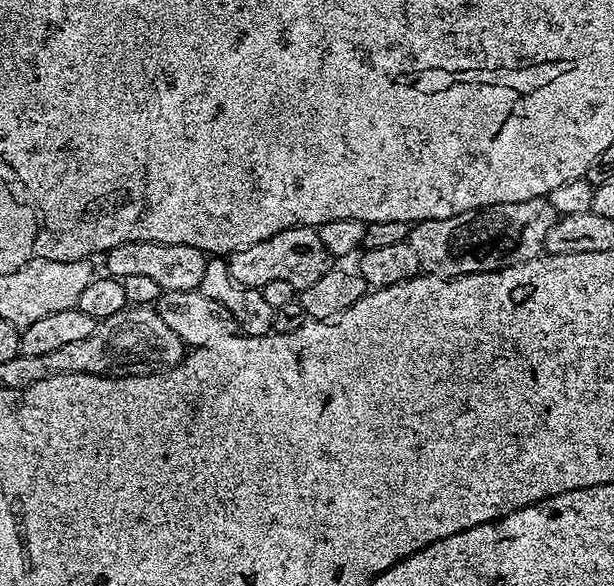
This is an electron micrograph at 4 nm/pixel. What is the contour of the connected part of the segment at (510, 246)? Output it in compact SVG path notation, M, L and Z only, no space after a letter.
M538 196L525 202L490 204L487 208L461 212L453 218L420 220L410 229L409 243L426 275L450 278L474 272L496 272L541 255L545 234L549 234L556 219L557 213L547 197Z

